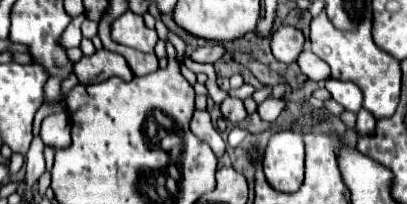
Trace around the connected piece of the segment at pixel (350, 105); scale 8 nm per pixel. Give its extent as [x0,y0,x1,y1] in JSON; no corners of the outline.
[325,78,363,114]

